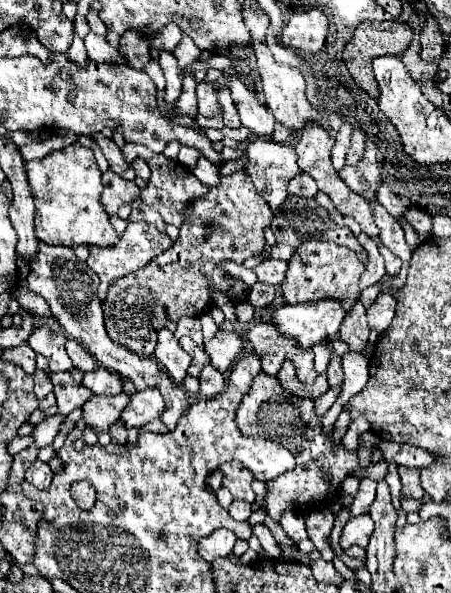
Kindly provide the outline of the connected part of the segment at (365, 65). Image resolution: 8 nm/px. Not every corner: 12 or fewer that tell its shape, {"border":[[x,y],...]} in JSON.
{"border":[[361,23],[343,49],[351,77],[373,99],[371,69],[381,55],[401,55],[407,39],[381,25]]}

